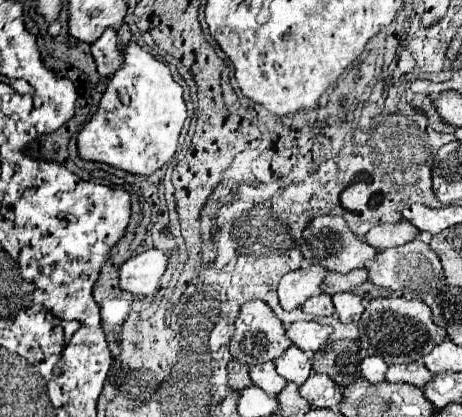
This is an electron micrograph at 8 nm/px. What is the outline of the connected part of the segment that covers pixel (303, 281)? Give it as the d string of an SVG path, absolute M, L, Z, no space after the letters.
M306 264L294 272L288 272L278 282L278 300L284 310L300 308L310 296L318 296L320 284L328 270L324 266Z

